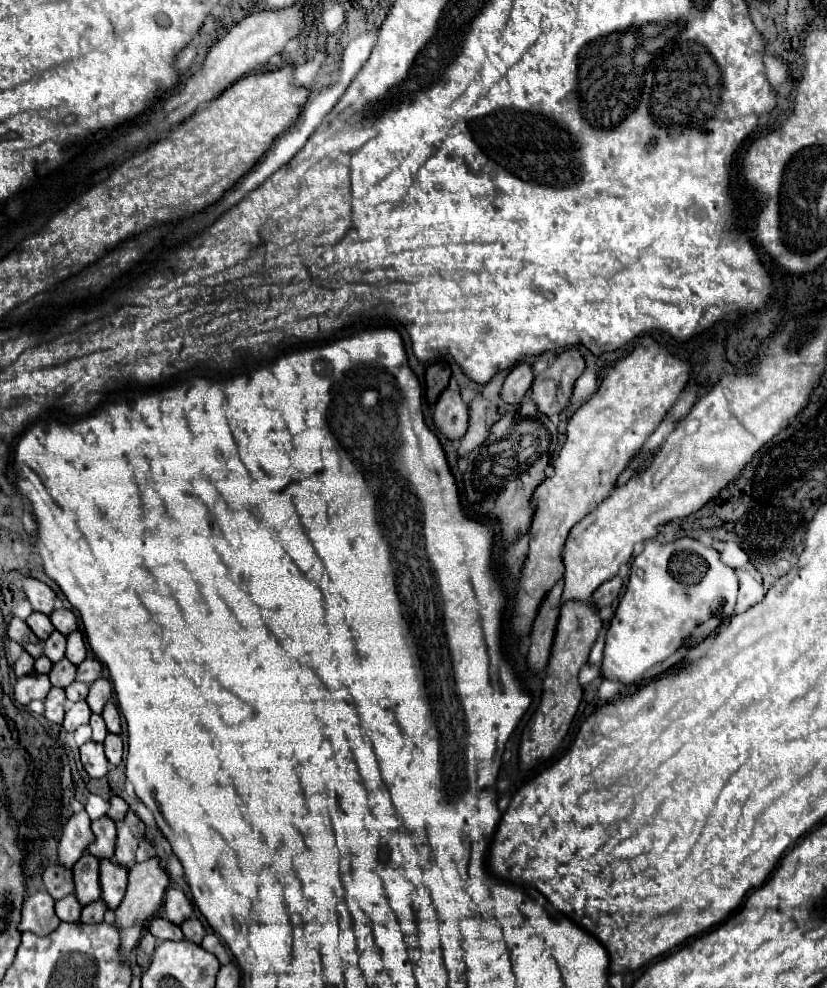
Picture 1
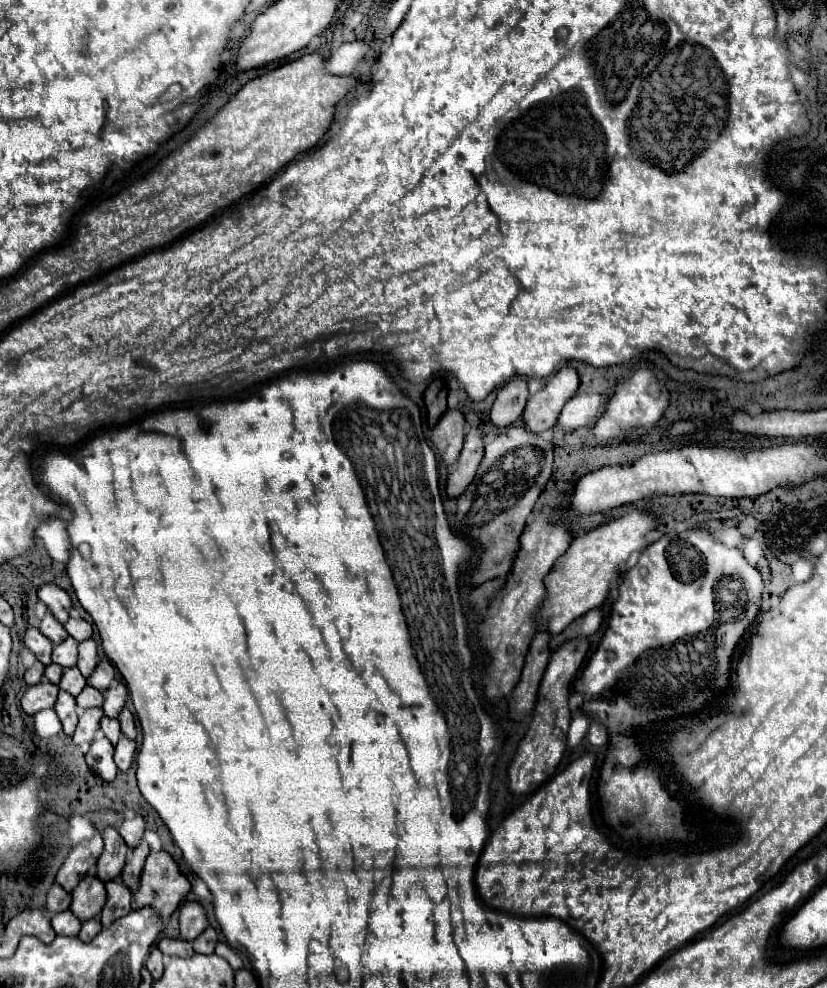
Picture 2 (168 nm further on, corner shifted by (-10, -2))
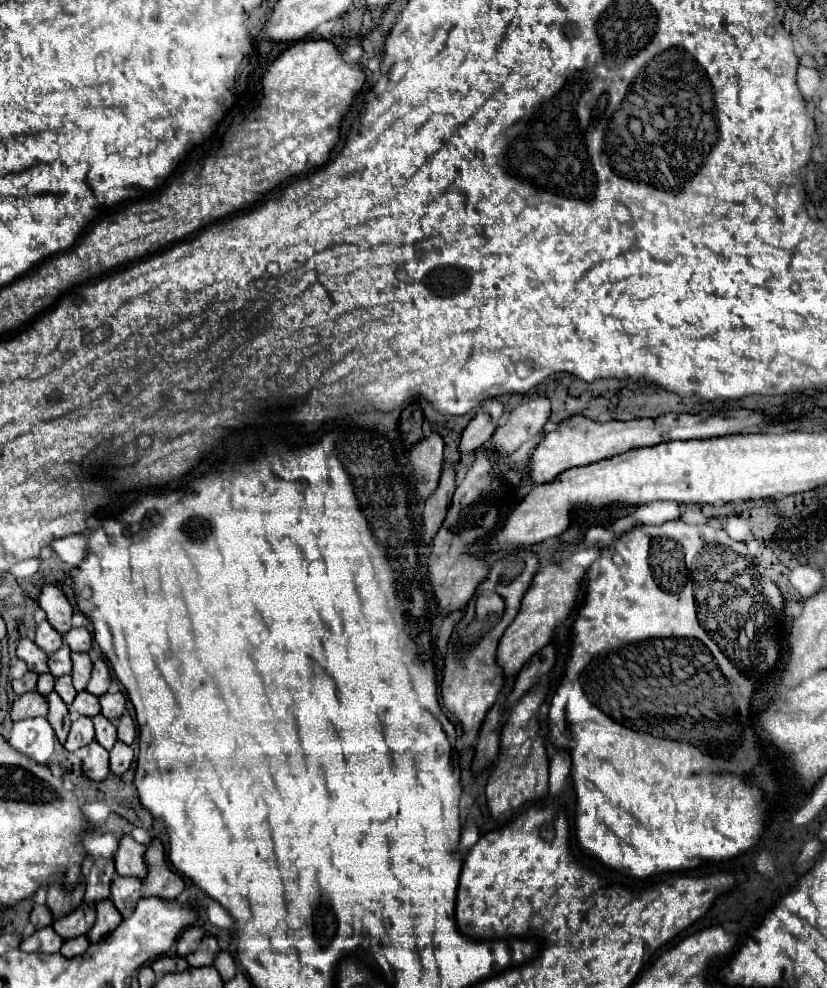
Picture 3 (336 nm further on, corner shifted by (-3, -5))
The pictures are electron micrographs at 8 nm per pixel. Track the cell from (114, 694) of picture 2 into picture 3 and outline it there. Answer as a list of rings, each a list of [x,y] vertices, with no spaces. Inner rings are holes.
[[[121,692],[103,694],[103,696],[99,698],[99,702],[101,702],[101,708],[103,708],[101,714],[103,714],[107,720],[111,720],[113,724],[117,724],[119,718],[121,718],[121,714],[123,714],[123,710],[125,710],[125,704],[127,704],[125,696],[123,696]]]

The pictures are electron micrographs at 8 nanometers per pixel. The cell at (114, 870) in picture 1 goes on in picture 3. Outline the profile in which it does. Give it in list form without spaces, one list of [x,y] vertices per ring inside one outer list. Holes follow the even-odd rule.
[[[111,900],[99,902],[95,906],[95,912],[97,912],[95,926],[87,934],[87,938],[89,938],[91,944],[95,944],[101,938],[105,938],[105,934],[111,934],[121,924],[121,914],[117,914],[117,908],[111,904]]]

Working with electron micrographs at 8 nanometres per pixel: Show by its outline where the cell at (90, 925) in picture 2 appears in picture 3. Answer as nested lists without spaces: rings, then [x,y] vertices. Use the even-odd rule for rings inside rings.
[[[81,936],[81,938],[71,938],[71,940],[65,940],[65,942],[63,942],[61,954],[63,954],[65,958],[75,958],[75,956],[85,954],[87,946],[89,946],[89,940],[87,940],[85,936]]]

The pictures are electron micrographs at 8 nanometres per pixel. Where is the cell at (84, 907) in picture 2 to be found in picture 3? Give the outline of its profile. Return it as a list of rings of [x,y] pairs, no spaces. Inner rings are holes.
[[[83,902],[77,910],[73,910],[73,914],[69,914],[69,918],[61,918],[61,922],[55,922],[53,930],[63,940],[69,940],[69,938],[87,934],[91,930],[93,922],[95,922],[95,906],[89,906]]]

